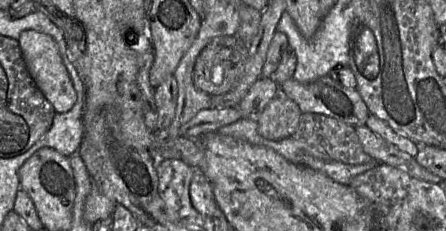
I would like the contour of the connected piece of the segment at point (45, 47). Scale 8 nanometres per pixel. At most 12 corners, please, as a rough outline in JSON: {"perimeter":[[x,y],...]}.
{"perimeter":[[24,30],[30,76],[55,112],[76,92],[53,38]]}

